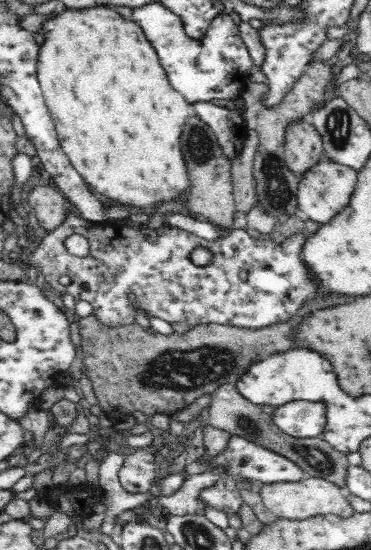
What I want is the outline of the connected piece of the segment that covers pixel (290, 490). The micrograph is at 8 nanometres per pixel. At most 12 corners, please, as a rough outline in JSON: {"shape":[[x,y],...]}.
{"shape":[[311,477],[263,485],[267,510],[303,521],[355,515],[345,489]]}

